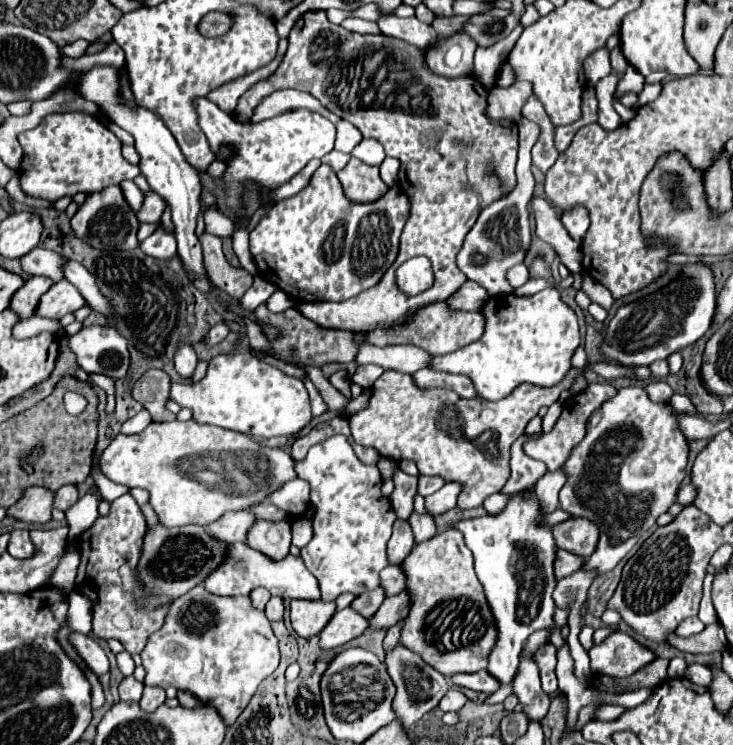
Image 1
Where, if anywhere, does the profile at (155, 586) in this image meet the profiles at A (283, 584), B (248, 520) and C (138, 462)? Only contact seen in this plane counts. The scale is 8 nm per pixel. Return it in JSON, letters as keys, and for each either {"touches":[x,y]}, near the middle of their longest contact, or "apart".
{"A":{"touches":[219,566]},"B":{"touches":[214,536]},"C":{"touches":[156,513]}}

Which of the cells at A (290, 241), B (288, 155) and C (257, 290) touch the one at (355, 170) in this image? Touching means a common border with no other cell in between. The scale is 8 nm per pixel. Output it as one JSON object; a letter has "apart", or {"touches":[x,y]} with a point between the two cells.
{"A":{"touches":[352,200]},"B":"apart","C":"apart"}

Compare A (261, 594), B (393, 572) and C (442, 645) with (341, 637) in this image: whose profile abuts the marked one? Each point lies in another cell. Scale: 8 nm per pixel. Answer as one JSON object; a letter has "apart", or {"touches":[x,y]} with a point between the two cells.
{"A":"apart","B":"apart","C":"apart"}

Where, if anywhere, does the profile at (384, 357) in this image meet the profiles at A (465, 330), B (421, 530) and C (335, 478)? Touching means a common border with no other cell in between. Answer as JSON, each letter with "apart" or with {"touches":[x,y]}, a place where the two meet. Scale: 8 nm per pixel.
{"A":{"touches":[398,344]},"B":"apart","C":"apart"}

